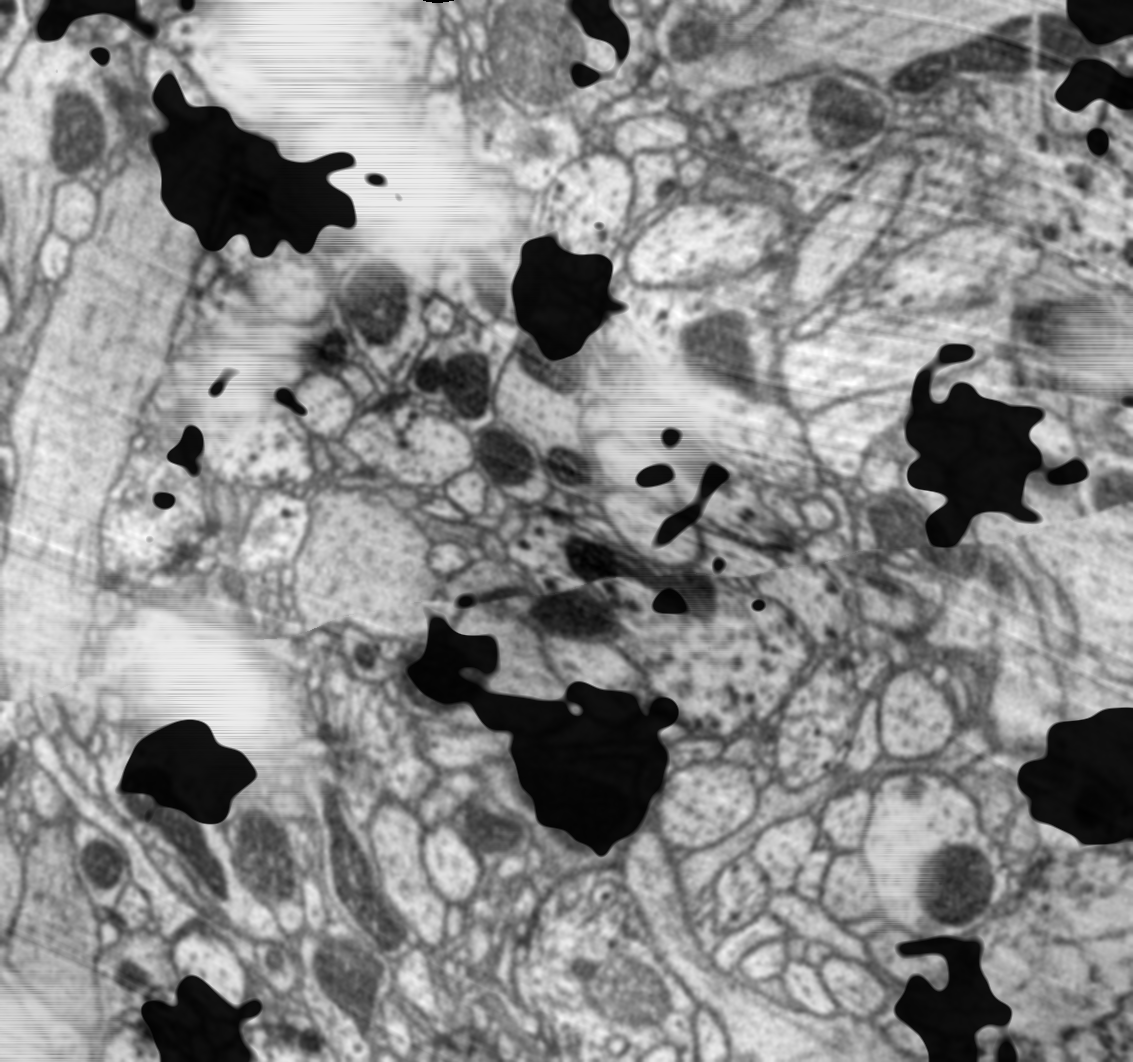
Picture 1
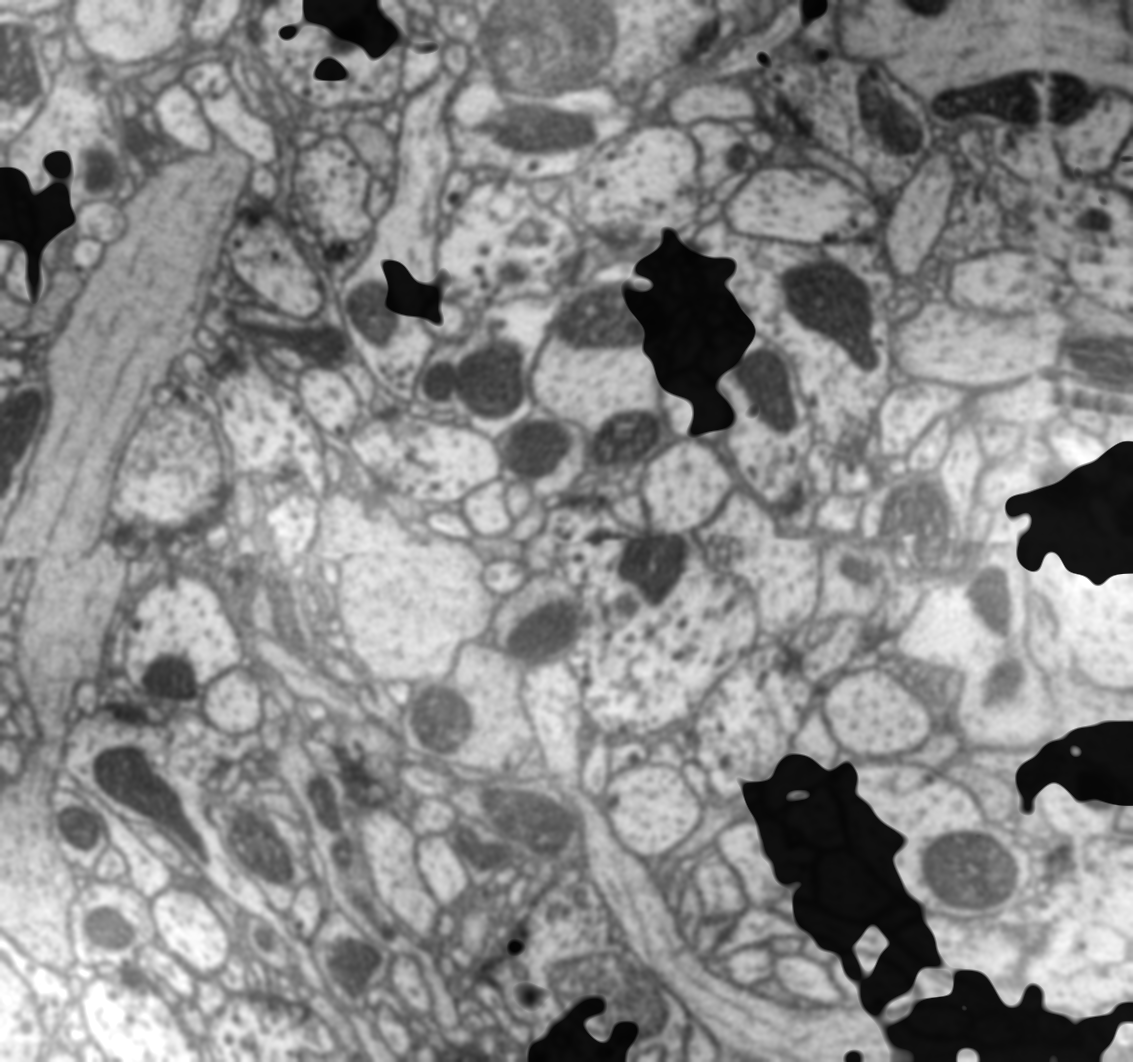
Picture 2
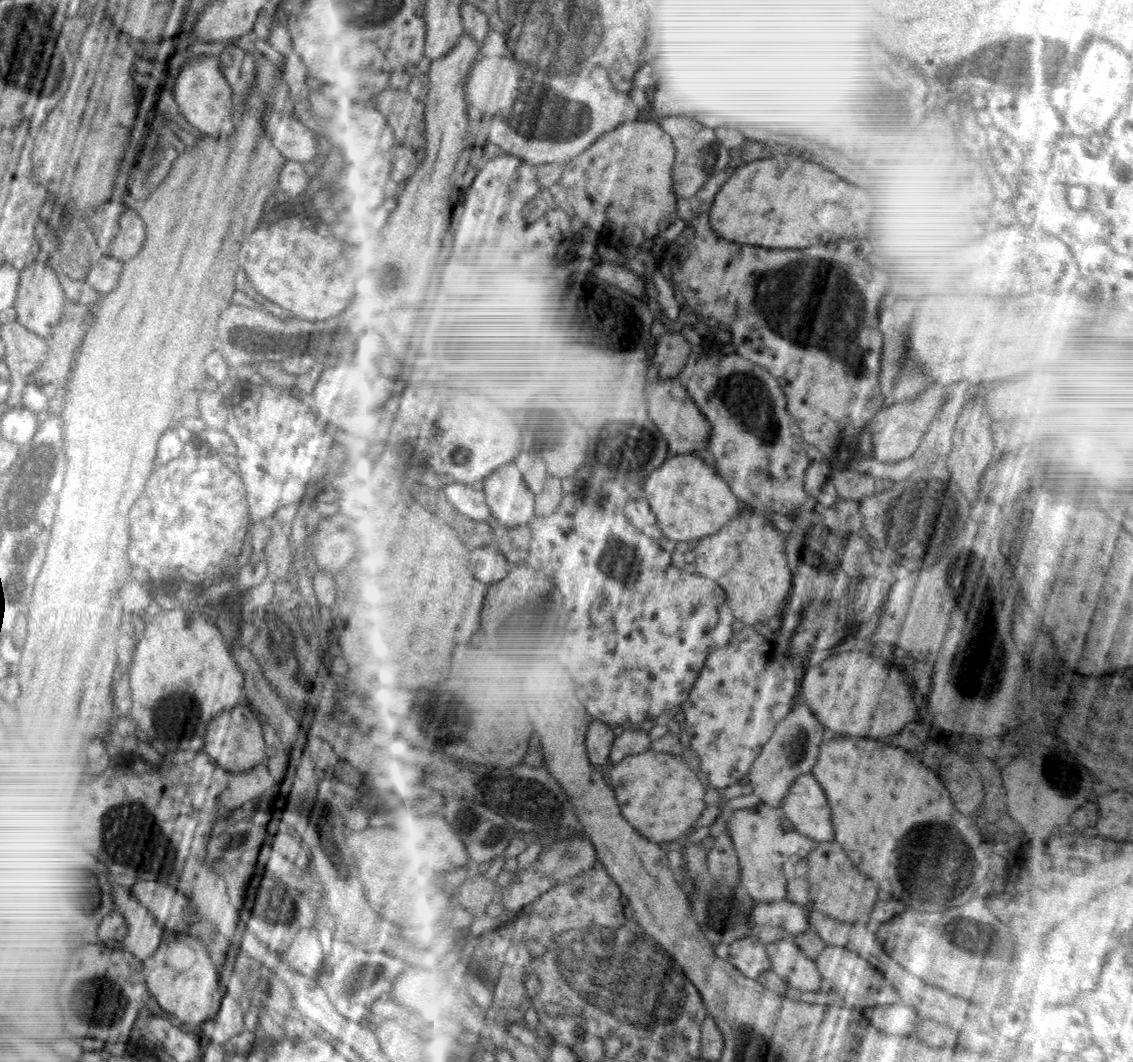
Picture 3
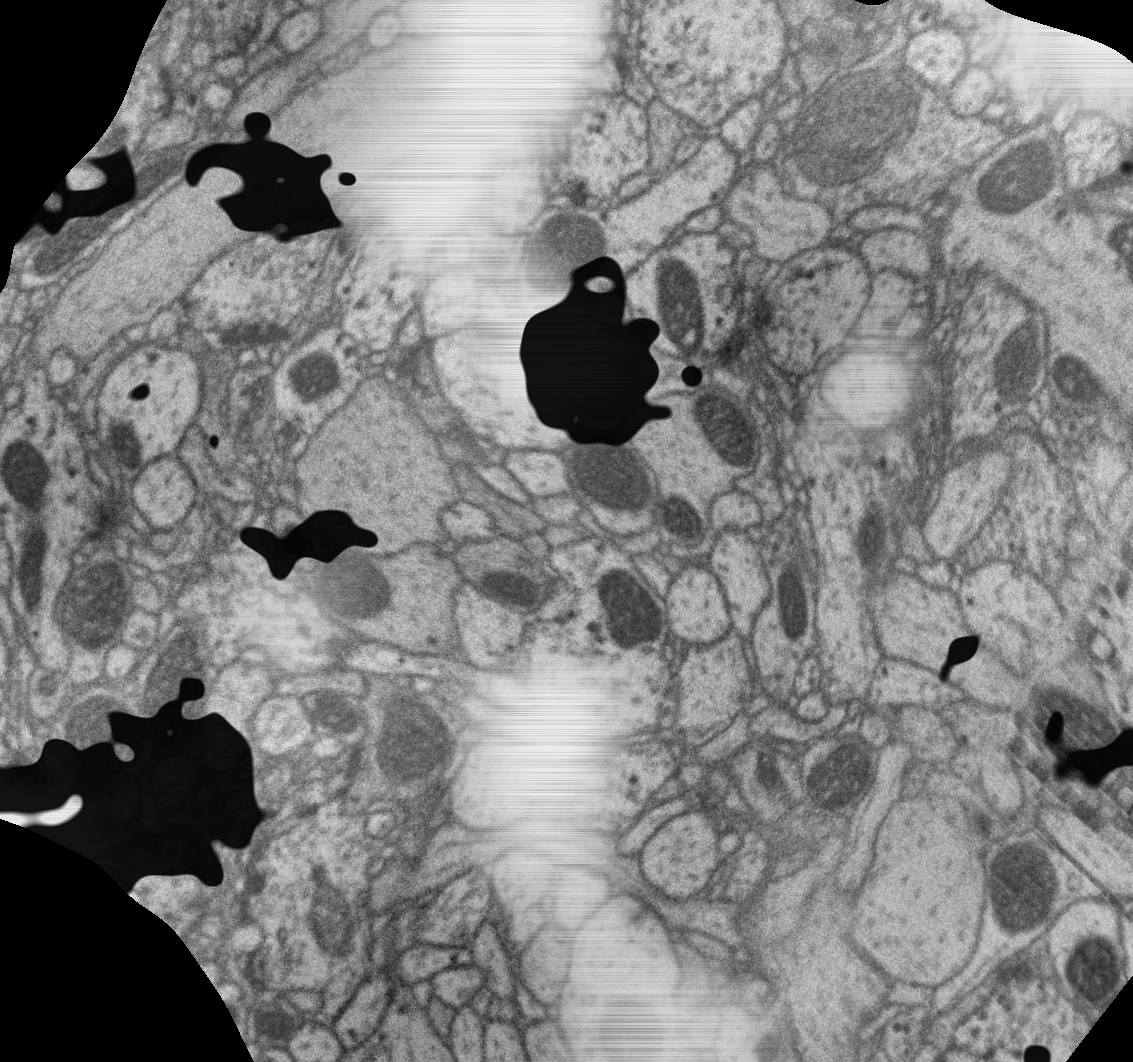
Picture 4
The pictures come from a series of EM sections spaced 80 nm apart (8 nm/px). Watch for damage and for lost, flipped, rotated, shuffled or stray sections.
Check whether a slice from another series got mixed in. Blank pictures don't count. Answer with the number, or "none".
none

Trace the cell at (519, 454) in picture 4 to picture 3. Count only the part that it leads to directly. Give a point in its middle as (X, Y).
(512, 503)

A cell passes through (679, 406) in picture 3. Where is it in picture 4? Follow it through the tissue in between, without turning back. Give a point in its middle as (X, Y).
(737, 563)

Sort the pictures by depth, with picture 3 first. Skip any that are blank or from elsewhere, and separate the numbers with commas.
3, 2, 1, 4

